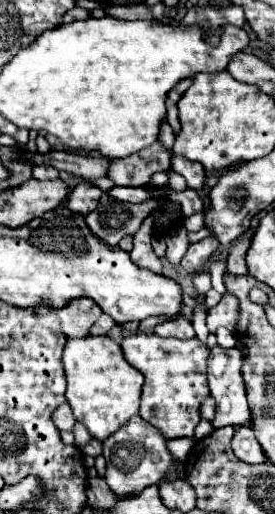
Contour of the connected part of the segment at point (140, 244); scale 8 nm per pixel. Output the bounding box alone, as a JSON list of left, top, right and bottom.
[129,216,161,274]

